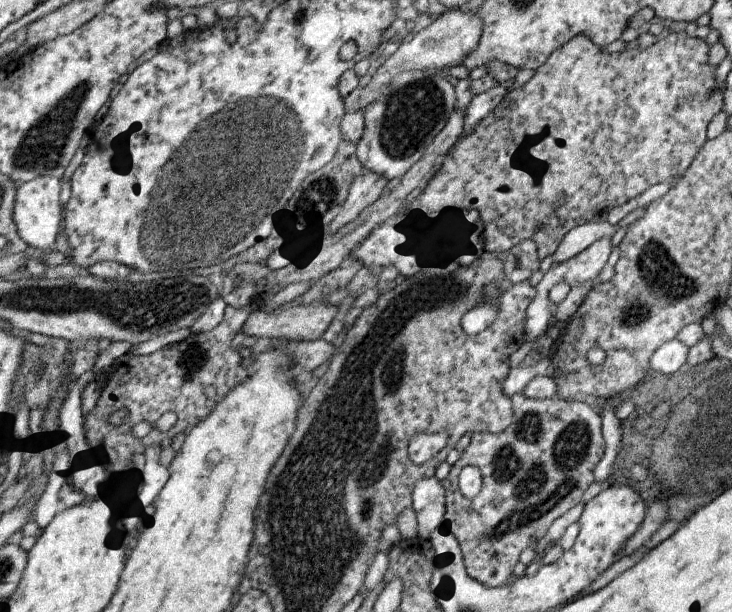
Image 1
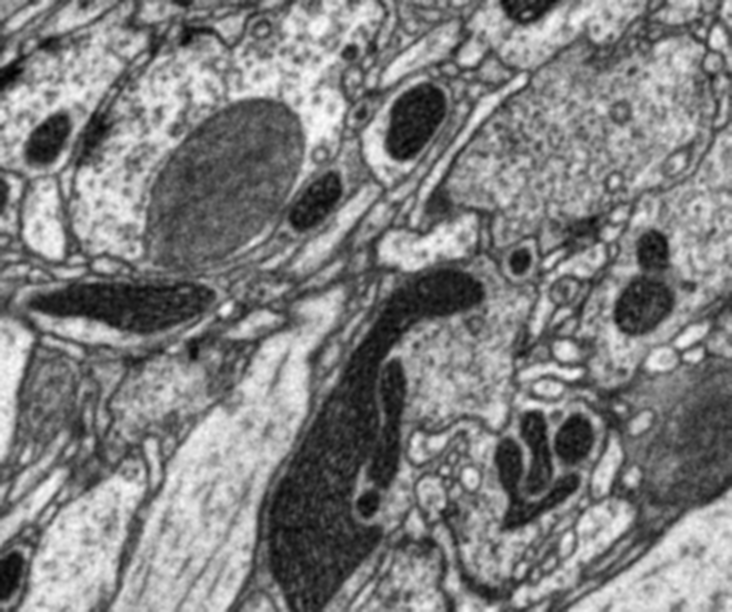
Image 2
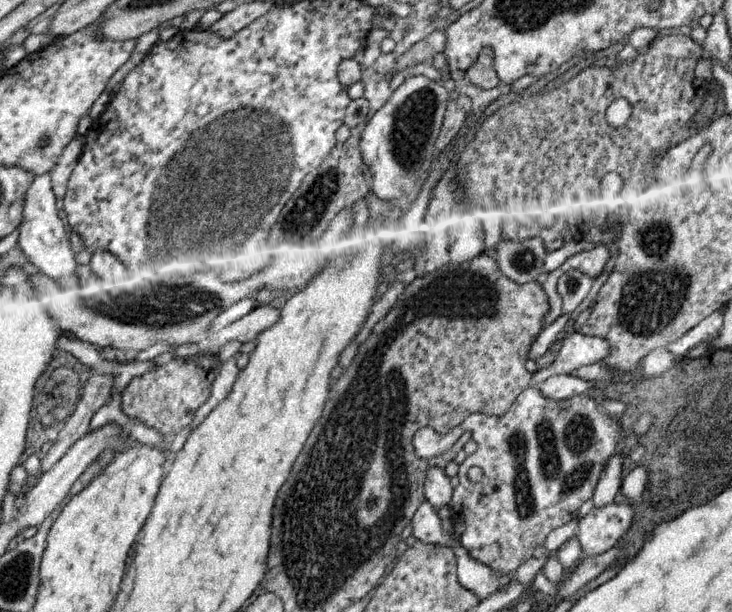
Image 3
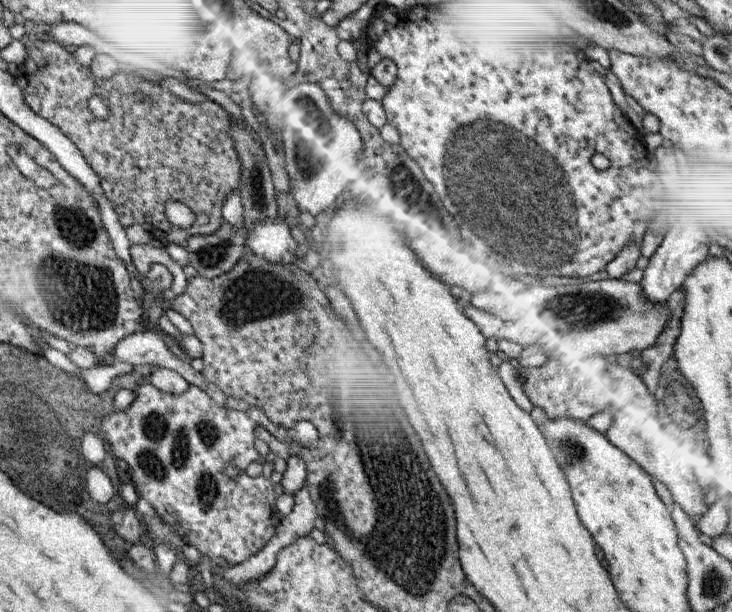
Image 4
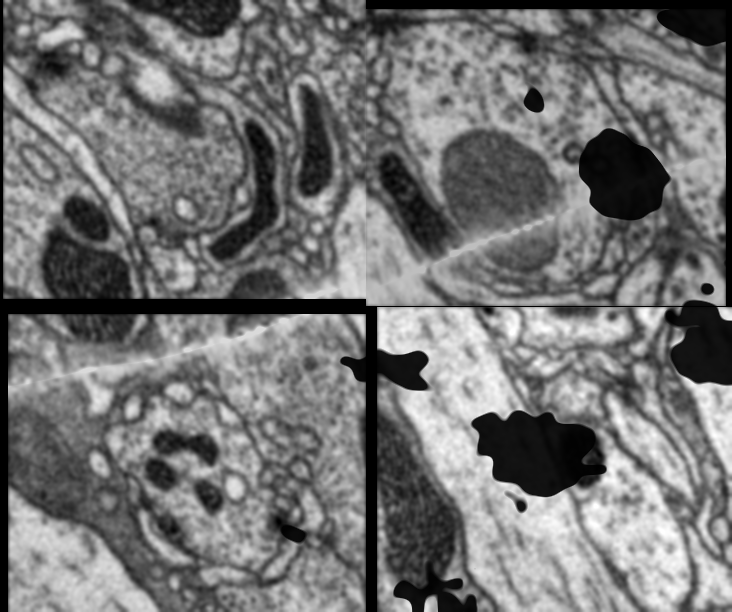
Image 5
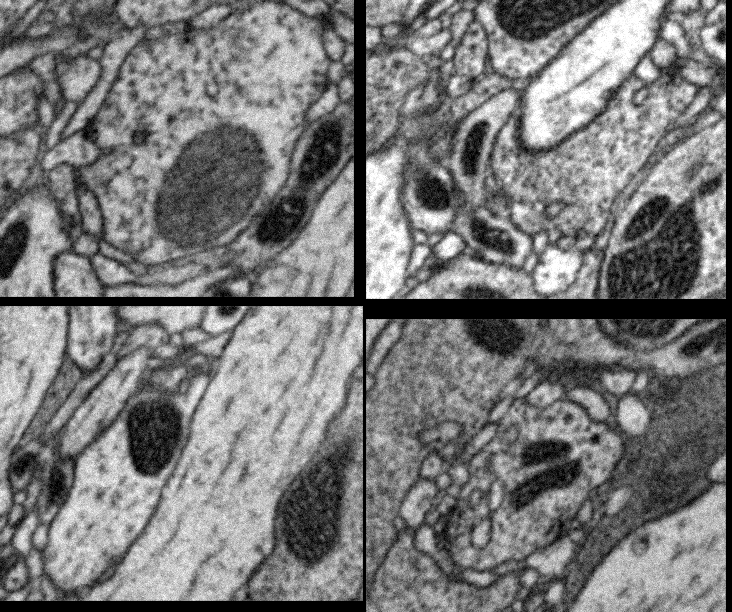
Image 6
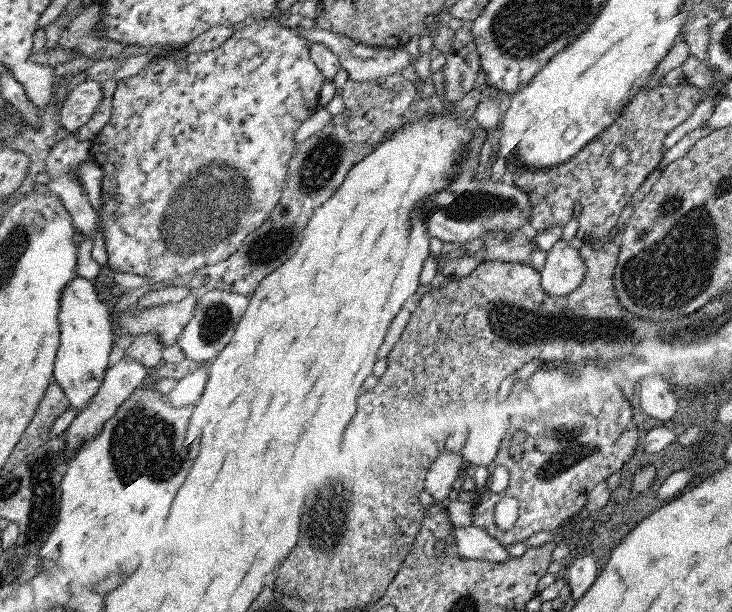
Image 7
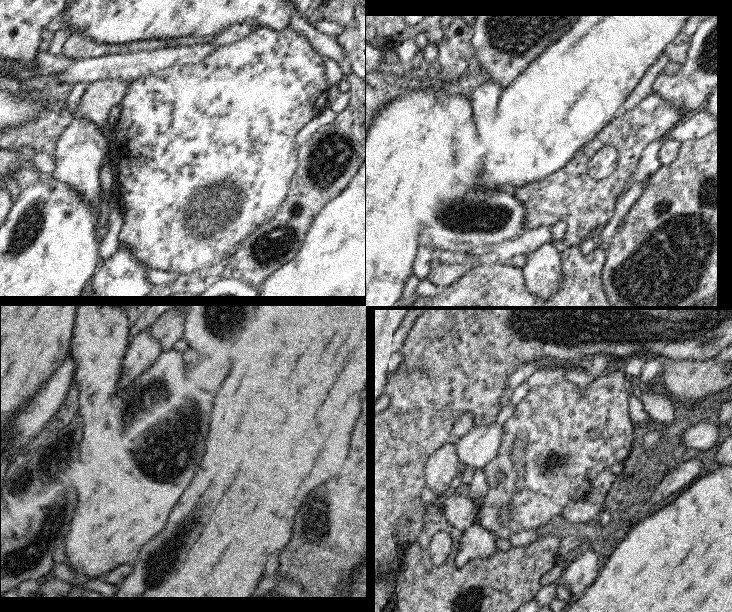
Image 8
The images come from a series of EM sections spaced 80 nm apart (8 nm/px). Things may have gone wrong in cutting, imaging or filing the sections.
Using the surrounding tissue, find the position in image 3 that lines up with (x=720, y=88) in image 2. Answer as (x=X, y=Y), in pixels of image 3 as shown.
(x=715, y=89)

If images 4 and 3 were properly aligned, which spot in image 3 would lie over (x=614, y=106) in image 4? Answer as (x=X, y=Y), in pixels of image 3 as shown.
(x=117, y=102)

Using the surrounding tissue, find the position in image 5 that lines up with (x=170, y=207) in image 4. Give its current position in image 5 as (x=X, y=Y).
(x=182, y=203)

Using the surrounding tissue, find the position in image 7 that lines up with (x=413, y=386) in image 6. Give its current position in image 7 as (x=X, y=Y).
(x=422, y=369)

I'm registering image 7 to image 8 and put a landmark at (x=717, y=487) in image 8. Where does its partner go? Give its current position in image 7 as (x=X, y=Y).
(x=721, y=489)

